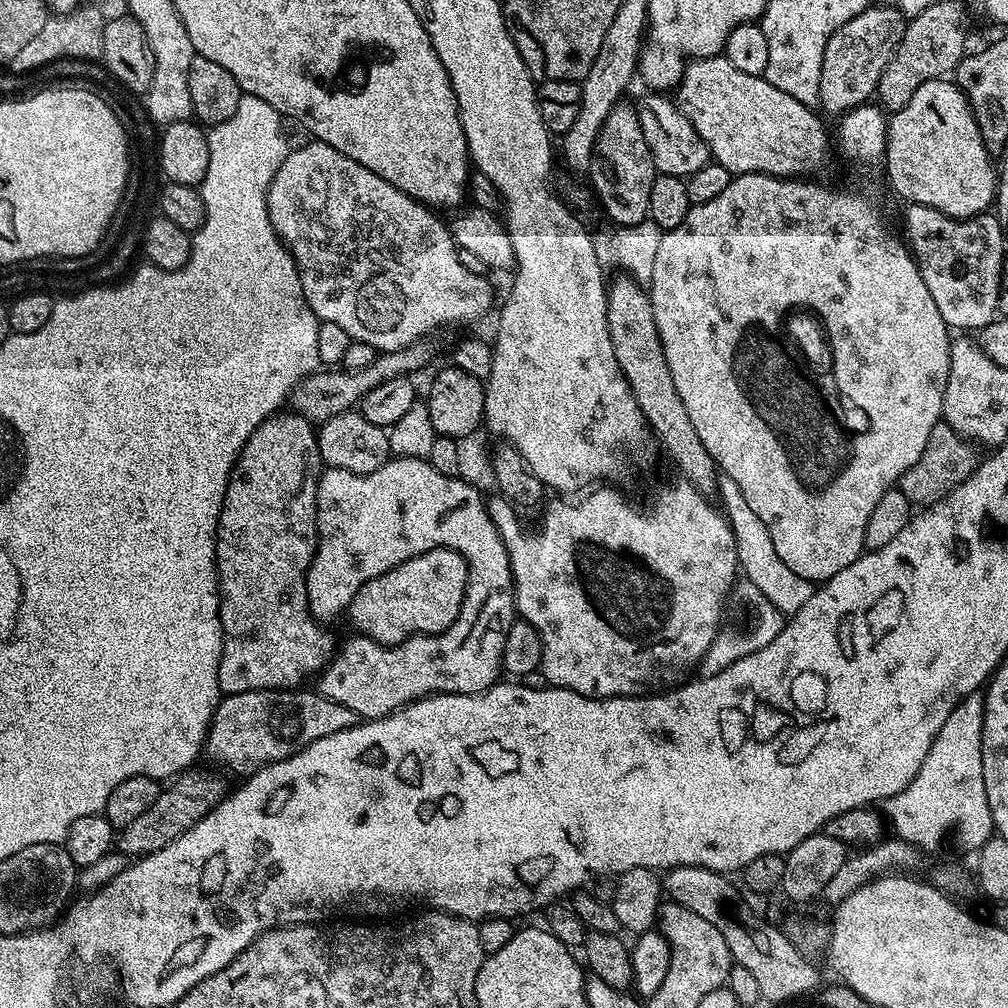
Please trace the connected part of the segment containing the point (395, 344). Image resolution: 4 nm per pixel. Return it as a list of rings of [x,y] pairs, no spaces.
[[[308,142],[301,148],[293,147],[282,166],[274,174],[270,182],[270,190],[266,198],[266,206],[270,214],[270,222],[274,226],[277,236],[294,258],[296,269],[300,271],[302,282],[302,294],[310,306],[310,310],[316,319],[321,322],[334,322],[346,330],[349,341],[361,340],[370,346],[374,346],[380,352],[393,352],[399,348],[405,348],[416,343],[417,340],[427,337],[432,324],[468,324],[471,320],[480,320],[492,308],[492,284],[487,275],[472,273],[466,266],[462,266],[457,256],[457,247],[451,235],[444,234],[441,240],[432,240],[432,215],[431,207],[425,206],[418,200],[407,196],[402,190],[398,190],[390,182],[386,182],[378,174],[366,170],[354,158],[334,150],[334,146],[319,142]]]

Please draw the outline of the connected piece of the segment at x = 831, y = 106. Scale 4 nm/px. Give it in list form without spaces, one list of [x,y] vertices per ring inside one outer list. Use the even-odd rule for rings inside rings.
[[[870,6],[862,14],[850,18],[846,26],[834,30],[830,42],[826,42],[826,54],[822,54],[822,82],[818,82],[819,107],[825,108],[828,112],[843,114],[860,104],[869,103],[877,95],[879,79],[882,78],[887,63],[890,62],[893,52],[899,45],[905,25],[906,17],[898,9],[891,6],[885,6],[885,8]]]

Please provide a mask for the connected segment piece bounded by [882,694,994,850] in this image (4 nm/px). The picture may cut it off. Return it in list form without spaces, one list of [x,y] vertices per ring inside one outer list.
[[[983,695],[964,697],[950,718],[946,718],[946,726],[938,730],[910,786],[883,801],[883,815],[897,837],[916,844],[920,849],[930,850],[943,842],[944,835],[951,828],[956,828],[961,846],[978,850],[993,835],[992,815],[986,802],[986,782],[982,778],[980,726],[983,718]]]

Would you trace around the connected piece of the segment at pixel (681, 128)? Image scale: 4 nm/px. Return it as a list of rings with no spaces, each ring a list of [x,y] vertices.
[[[648,94],[635,105],[638,122],[641,123],[642,133],[645,134],[646,142],[649,143],[650,154],[653,155],[654,166],[657,173],[662,176],[678,176],[687,178],[693,176],[702,166],[710,162],[710,153],[706,142],[694,130],[690,118],[680,112],[680,105],[675,99],[666,97],[664,94]]]

